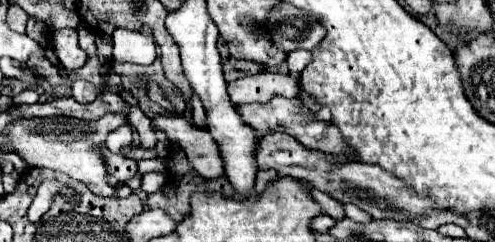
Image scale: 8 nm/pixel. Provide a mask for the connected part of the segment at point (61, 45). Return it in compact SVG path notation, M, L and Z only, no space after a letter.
M71 28L55 30L53 32L53 46L55 46L59 62L65 70L75 72L85 66L87 54L81 50L81 46L77 42L77 30L71 30Z

